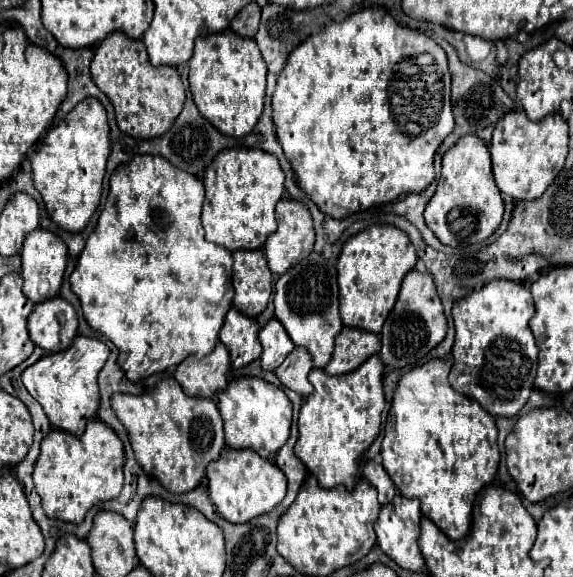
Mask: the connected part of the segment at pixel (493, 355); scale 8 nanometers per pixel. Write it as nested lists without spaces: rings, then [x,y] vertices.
[[[491,280],[481,290],[475,290],[467,298],[453,304],[451,316],[455,324],[455,344],[449,376],[451,386],[459,394],[477,400],[491,416],[517,416],[529,400],[529,394],[533,390],[533,378],[537,374],[537,344],[529,328],[529,320],[533,318],[533,314],[535,306],[531,292],[523,284],[511,280]]]

